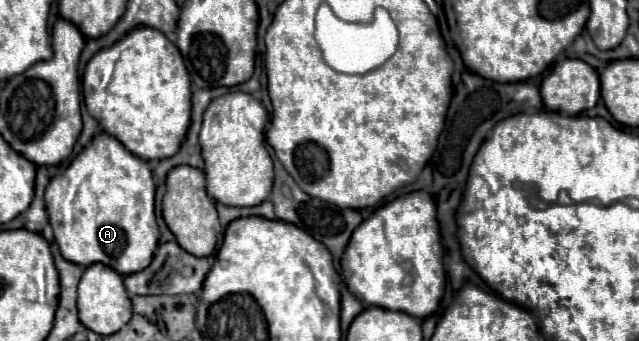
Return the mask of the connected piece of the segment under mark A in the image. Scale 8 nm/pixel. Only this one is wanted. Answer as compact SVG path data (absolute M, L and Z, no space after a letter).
M97 134L69 164L69 168L51 178L45 188L45 206L54 242L65 260L81 266L101 262L119 274L135 274L149 266L159 240L155 222L155 182L145 160L137 158L109 134Z

